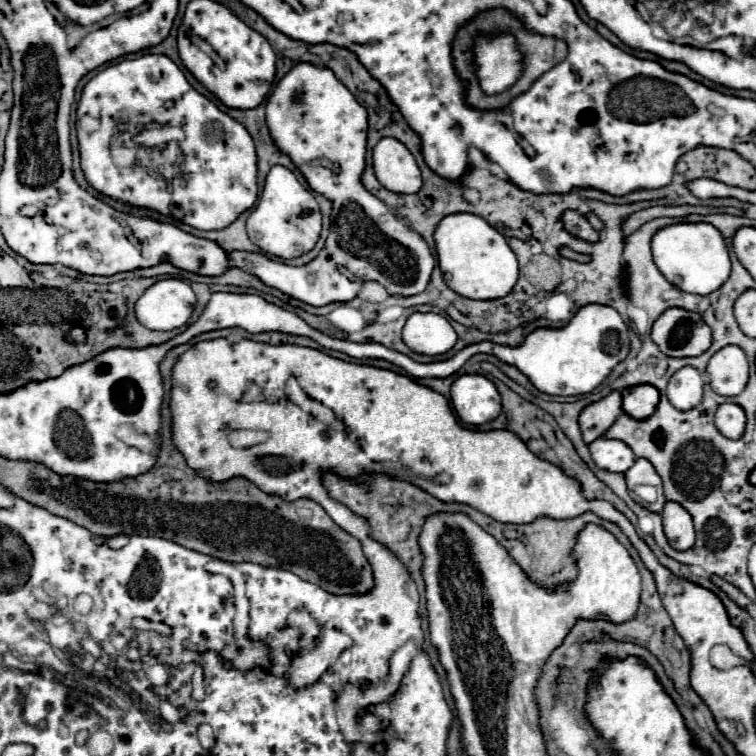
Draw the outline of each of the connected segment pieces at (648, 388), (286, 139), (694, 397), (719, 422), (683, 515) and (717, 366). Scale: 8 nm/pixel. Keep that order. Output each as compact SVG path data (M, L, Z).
M636 385L622 391L622 409L632 419L648 419L658 405L658 389L652 385Z
M296 65L284 75L280 83L286 85L276 85L272 95L268 97L266 105L266 123L268 129L298 129L300 137L292 139L290 135L282 135L280 147L290 155L290 159L296 163L296 167L304 173L308 185L314 191L320 191L324 197L332 199L332 233L326 239L326 247L320 251L320 255L310 261L308 265L294 267L286 265L280 261L272 261L264 253L248 253L248 251L234 251L230 255L232 265L240 267L242 271L258 277L264 285L274 287L294 299L300 299L308 305L322 307L328 303L346 303L354 299L364 285L364 281L378 281L380 285L386 287L390 295L416 295L422 293L430 281L432 269L436 265L432 251L428 243L422 239L420 233L416 233L410 225L406 225L402 219L394 215L394 211L382 203L378 197L368 193L364 185L360 183L362 171L366 167L366 145L368 133L368 113L366 109L354 99L354 95L336 79L336 75L330 69L314 67L314 65Z
M682 367L670 377L666 395L676 409L688 411L702 401L702 387L704 387L704 379L700 371L694 367Z
M722 403L716 411L716 429L728 437L728 439L738 439L744 433L746 427L746 415L742 411L742 407L734 405L734 403Z
M668 501L664 505L662 523L664 523L664 535L676 551L686 551L694 545L692 517L682 505L678 505L674 501Z
M728 345L708 361L708 383L718 395L740 395L748 383L748 361L740 347Z

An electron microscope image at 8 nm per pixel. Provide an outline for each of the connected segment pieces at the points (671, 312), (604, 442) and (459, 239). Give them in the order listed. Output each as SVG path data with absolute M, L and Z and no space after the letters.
M672 307L656 319L652 341L668 357L698 357L712 345L712 331L698 313Z
M600 437L594 443L588 445L592 459L598 469L606 469L612 473L624 473L634 465L634 453L630 451L628 445L616 439L606 439Z
M454 213L444 217L434 233L440 271L446 283L468 299L498 299L506 297L518 281L518 259L508 247L506 239L488 225L482 217L472 213Z

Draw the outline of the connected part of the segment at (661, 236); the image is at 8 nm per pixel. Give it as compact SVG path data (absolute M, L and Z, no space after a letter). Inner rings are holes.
M678 223L660 229L652 239L652 253L660 273L686 293L710 295L730 275L730 255L724 237L708 223Z

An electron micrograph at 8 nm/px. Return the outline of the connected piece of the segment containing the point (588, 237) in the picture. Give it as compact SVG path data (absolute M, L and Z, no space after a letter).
M564 211L562 217L560 217L560 221L562 221L564 229L566 229L570 235L574 235L574 237L578 237L578 239L584 239L584 241L590 241L590 243L598 241L598 231L594 231L594 229L590 227L588 219L582 217L580 213L576 213L576 211Z

